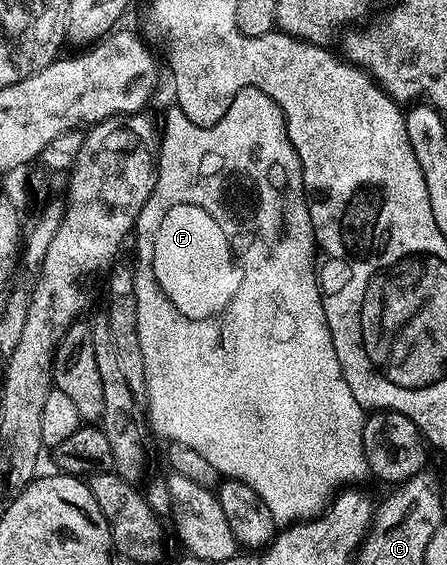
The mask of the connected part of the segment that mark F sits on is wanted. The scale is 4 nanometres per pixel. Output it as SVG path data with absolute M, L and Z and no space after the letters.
M238 89L238 90L237 90L237 91L236 91L236 94L234 94L234 95L233 95L233 97L232 97L232 102L231 102L231 103L230 103L230 107L229 107L229 108L228 108L228 110L226 110L226 112L224 112L224 113L221 113L221 114L219 114L219 117L218 117L218 120L220 120L220 122L218 122L218 123L217 123L217 125L212 125L212 126L210 126L210 125L211 125L211 124L209 124L209 125L208 125L208 126L207 126L207 127L205 127L205 126L204 126L204 125L195 125L195 124L194 124L194 123L190 123L190 119L186 119L186 115L182 115L182 111L181 111L181 110L180 110L180 109L177 109L177 108L175 108L175 107L172 107L172 108L169 108L169 109L170 109L170 111L169 111L169 113L168 113L168 118L166 118L166 119L165 119L165 121L164 121L164 129L163 129L163 125L162 125L162 136L161 136L161 137L160 137L160 138L159 138L159 141L158 141L158 168L157 168L157 170L156 170L156 186L155 186L155 187L154 187L154 191L153 191L153 192L152 192L152 194L151 194L151 195L150 195L150 199L146 199L146 203L145 203L145 204L144 204L144 206L143 206L143 207L142 207L142 211L141 211L141 212L140 212L140 214L139 214L139 215L138 215L138 219L137 219L137 220L136 220L136 228L135 228L135 230L134 230L134 241L135 241L135 237L136 237L136 261L135 261L135 260L134 260L134 272L135 272L135 275L136 275L136 295L135 295L135 299L136 299L136 302L137 302L137 303L138 303L138 327L137 327L137 328L136 328L136 330L137 330L137 331L138 331L138 339L139 339L139 340L140 340L140 347L141 347L141 349L142 349L142 359L143 359L143 360L144 360L144 363L145 363L145 367L146 367L146 387L147 387L147 388L148 388L148 395L147 395L147 398L146 398L146 416L147 416L147 418L148 418L148 420L149 420L149 422L150 422L150 429L151 429L151 432L152 432L152 433L153 433L153 434L155 434L155 436L156 436L156 433L157 433L157 435L158 435L158 436L160 436L160 437L165 437L165 439L166 439L166 440L165 440L165 442L168 442L168 443L171 443L171 444L173 444L173 445L182 445L182 446L184 446L184 448L185 448L185 449L188 449L188 450L189 450L189 451L190 451L190 452L191 452L191 453L197 453L197 455L198 455L198 456L200 456L200 457L201 457L201 458L202 458L202 459L206 459L206 463L210 463L210 467L214 467L214 468L215 468L215 469L216 469L216 470L218 470L218 472L219 472L219 473L220 473L220 475L221 475L221 478L224 478L224 479L231 479L231 480L234 480L234 481L241 481L241 482L242 482L242 483L244 483L244 484L245 484L245 485L246 485L246 487L250 487L250 488L251 488L251 489L252 489L252 490L254 490L254 492L255 492L255 493L257 493L257 494L258 494L258 496L260 496L260 498L261 498L261 499L262 499L262 503L266 503L266 507L267 507L267 508L268 508L268 510L269 510L269 511L270 511L270 515L271 515L271 516L272 516L272 518L274 518L274 520L276 520L276 522L277 522L277 523L284 523L284 521L288 521L288 522L286 522L286 523L307 523L307 522L309 522L309 521L311 521L311 520L313 520L313 519L315 519L315 518L317 518L317 517L319 517L319 516L321 516L321 514L323 514L323 513L324 513L324 512L325 512L325 510L327 510L327 509L328 509L328 508L329 508L329 505L330 505L330 502L331 502L331 501L332 501L332 500L333 500L333 498L335 498L335 497L336 497L336 496L337 496L337 494L339 494L339 493L340 493L340 492L341 492L341 490L343 490L343 489L344 489L344 488L345 488L345 487L352 487L352 486L355 486L355 485L352 485L352 484L354 484L354 483L355 483L355 481L360 481L360 480L362 480L362 479L363 479L363 477L364 477L364 476L365 476L365 477L366 477L366 478L367 478L367 477L368 477L368 476L369 476L369 473L370 473L370 470L369 470L369 468L368 468L368 460L367 460L367 459L366 459L366 455L365 455L365 454L364 454L364 440L363 440L363 439L362 439L362 431L363 431L363 430L364 430L364 422L365 422L365 420L366 420L366 410L365 410L365 408L364 408L364 406L363 406L363 405L360 405L360 404L359 404L359 403L358 403L358 402L356 402L356 400L355 400L355 399L354 399L354 395L353 395L353 394L352 394L352 392L351 392L351 391L350 391L350 387L349 387L349 386L348 386L348 384L347 384L347 383L346 383L346 379L345 379L345 378L344 378L344 376L343 376L343 375L342 375L342 367L341 367L341 366L340 366L340 364L339 364L339 363L338 363L338 355L337 355L337 354L336 354L336 352L335 352L335 351L334 351L334 343L333 343L333 342L332 342L332 340L331 340L331 339L330 339L330 327L329 327L329 326L328 326L328 324L327 324L327 323L326 323L326 315L325 315L325 314L324 314L324 304L323 304L323 303L322 303L322 299L321 299L321 298L320 298L320 282L319 282L319 280L318 280L318 268L317 268L317 269L316 269L316 257L317 257L317 258L318 258L318 246L317 246L317 244L316 244L316 236L315 236L315 235L314 235L314 231L313 231L313 230L312 230L312 224L311 224L311 223L310 223L310 211L309 211L309 210L308 210L308 199L307 199L307 197L305 197L305 196L304 196L304 176L303 176L303 175L302 175L302 167L301 167L301 166L300 166L300 160L299 160L299 159L298 159L298 155L297 155L297 154L296 154L296 148L294 148L294 147L293 147L293 145L292 145L292 144L291 144L291 143L290 143L290 135L289 135L289 134L288 134L288 124L287 124L287 123L286 123L286 119L285 119L285 118L284 118L284 112L282 112L282 111L281 111L281 109L280 109L280 108L279 108L279 107L278 107L278 103L274 103L274 99L270 99L270 95L266 95L266 94L265 94L265 93L263 93L263 92L262 92L262 91L258 91L258 90L257 90L257 89Z

